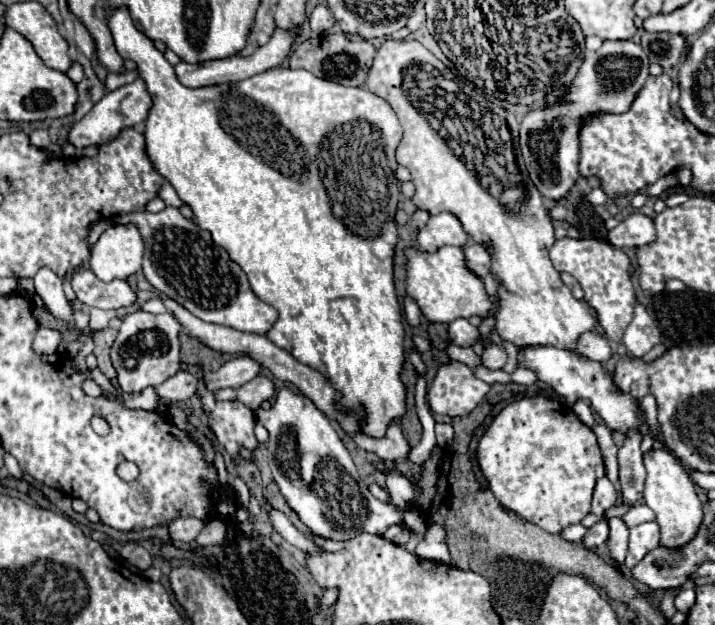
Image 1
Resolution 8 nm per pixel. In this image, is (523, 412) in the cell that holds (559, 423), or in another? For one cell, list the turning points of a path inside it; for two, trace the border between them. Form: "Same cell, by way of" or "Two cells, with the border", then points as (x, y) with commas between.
Same cell, by way of (539, 421), (532, 412)

